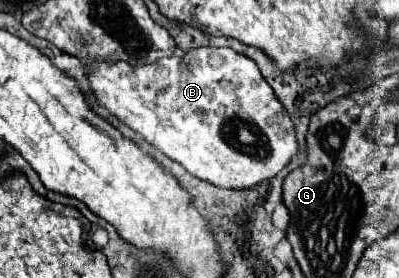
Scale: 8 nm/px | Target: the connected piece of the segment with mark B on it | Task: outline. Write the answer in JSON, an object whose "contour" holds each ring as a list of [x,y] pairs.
{"contour":[[[202,46],[192,48],[182,56],[160,58],[154,64],[138,66],[124,60],[94,60],[86,62],[86,78],[92,96],[100,106],[170,160],[182,164],[192,176],[220,188],[250,188],[274,178],[298,150],[292,122],[270,84],[262,78],[256,62],[232,48]]]}

